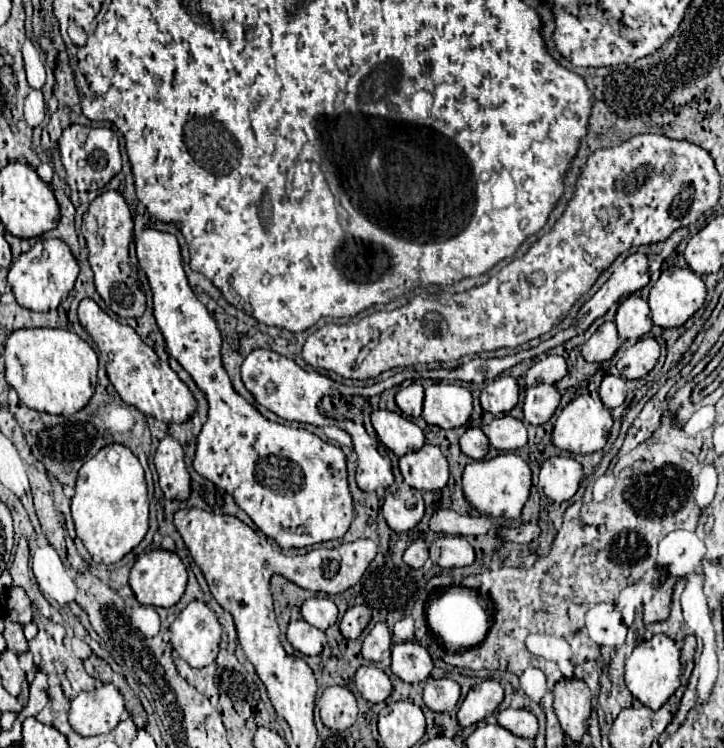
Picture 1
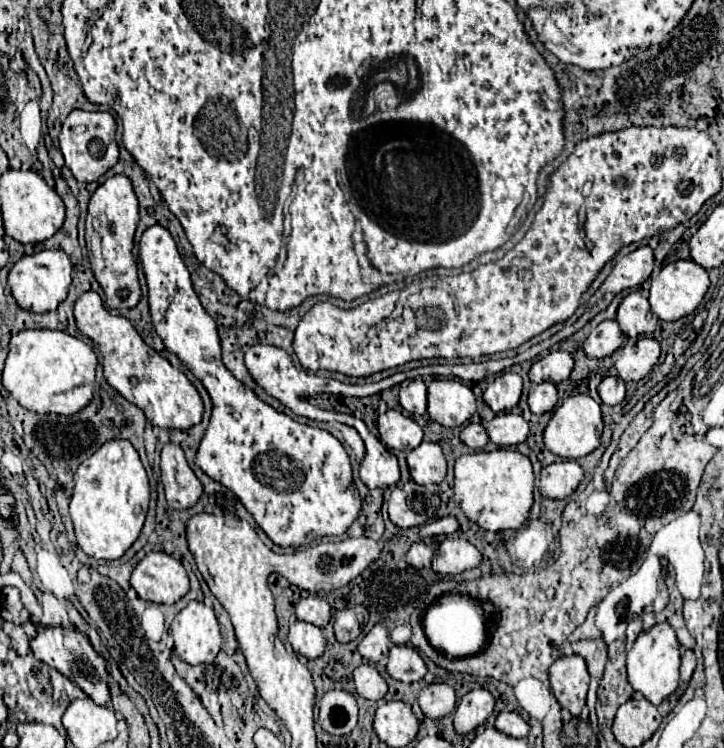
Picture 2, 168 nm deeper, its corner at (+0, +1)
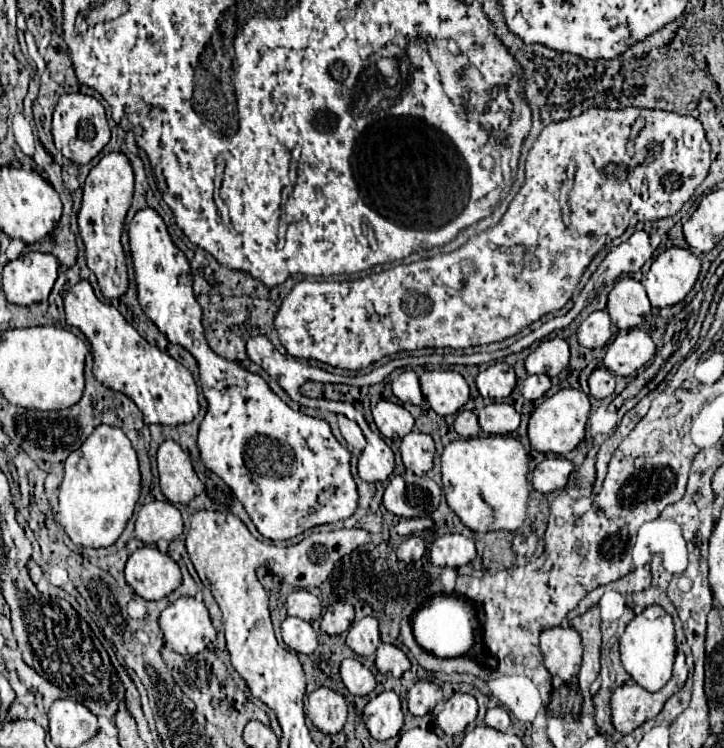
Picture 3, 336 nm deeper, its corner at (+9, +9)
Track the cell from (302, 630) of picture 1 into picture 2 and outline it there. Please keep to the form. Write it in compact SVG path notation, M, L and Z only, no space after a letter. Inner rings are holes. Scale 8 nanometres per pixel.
M296 621L294 625L290 625L288 641L296 653L300 653L308 659L320 657L326 649L326 639L324 639L322 629L316 625L310 625L306 621Z

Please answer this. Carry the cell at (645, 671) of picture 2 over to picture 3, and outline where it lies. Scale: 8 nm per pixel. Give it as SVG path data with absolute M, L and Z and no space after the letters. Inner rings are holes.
M649 605L645 607L643 613L639 613L625 629L625 633L619 639L621 645L621 661L625 671L647 691L659 691L669 679L671 679L671 669L675 661L675 629L673 629L673 619L671 615L659 607L659 605Z

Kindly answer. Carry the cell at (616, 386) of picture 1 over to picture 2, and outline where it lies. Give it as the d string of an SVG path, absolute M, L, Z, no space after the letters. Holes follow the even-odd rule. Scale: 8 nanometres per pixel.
M604 377L604 381L598 387L598 395L602 403L606 405L618 405L624 399L624 381L620 377Z

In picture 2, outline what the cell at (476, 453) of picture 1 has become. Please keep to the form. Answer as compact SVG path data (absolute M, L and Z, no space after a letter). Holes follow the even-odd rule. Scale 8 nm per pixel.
M470 423L470 425L466 425L466 427L460 431L460 441L462 441L464 445L468 445L470 449L480 451L480 449L484 449L486 443L488 443L488 433L486 433L486 429L484 429L482 425Z

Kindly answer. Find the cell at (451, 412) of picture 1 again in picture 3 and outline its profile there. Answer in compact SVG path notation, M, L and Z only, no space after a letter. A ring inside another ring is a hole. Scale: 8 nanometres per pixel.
M431 369L421 375L423 397L437 415L455 415L469 401L469 385L461 373Z

